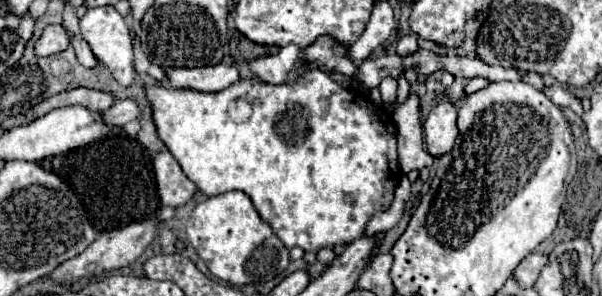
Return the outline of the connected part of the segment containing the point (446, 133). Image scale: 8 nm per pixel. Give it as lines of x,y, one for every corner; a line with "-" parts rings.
441,102
439,106
435,106
431,110
431,114
427,116
423,130
425,130
429,154
431,156
447,154
453,148
455,138
459,134
459,130
457,130
457,106
453,106
451,102

